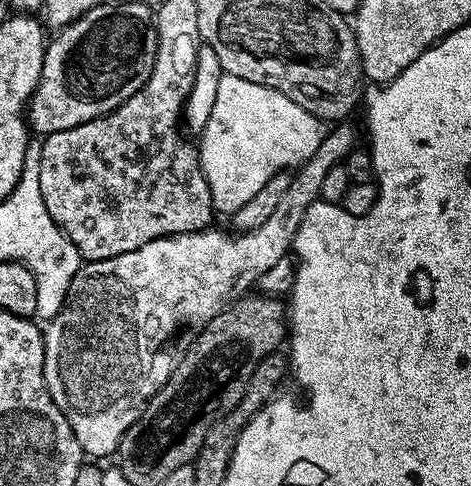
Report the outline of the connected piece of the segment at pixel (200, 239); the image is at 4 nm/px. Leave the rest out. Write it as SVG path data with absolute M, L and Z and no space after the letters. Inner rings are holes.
M347 124L332 125L335 127L324 133L314 156L291 174L289 192L281 196L277 212L273 212L261 228L232 235L216 228L198 230L193 234L174 234L169 238L153 240L141 249L125 252L121 256L80 265L77 276L73 276L69 284L61 312L57 312L57 316L50 319L43 330L43 379L53 404L57 404L65 420L69 420L69 428L73 428L73 436L77 444L81 444L84 455L95 460L101 460L99 458L106 454L114 455L127 429L143 415L147 401L171 378L177 361L177 354L171 350L180 349L179 337L186 330L204 330L228 305L229 299L236 293L235 285L247 286L250 282L252 285L260 274L294 247L297 228L301 228L305 212L309 212L313 203L320 201L319 193L325 176L357 148L358 132L351 126L343 125Z

